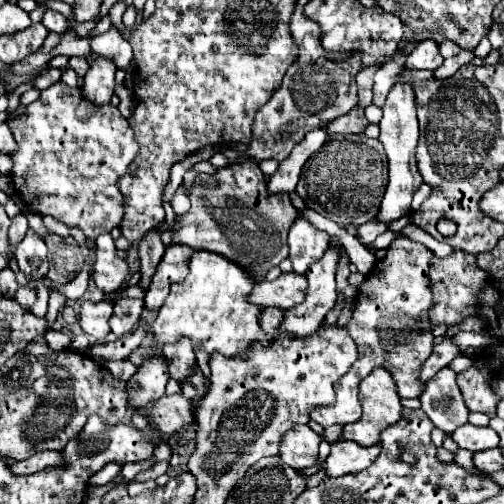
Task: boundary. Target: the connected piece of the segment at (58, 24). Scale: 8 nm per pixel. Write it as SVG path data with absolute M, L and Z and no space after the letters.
M46 10L44 16L42 16L42 24L46 26L46 30L50 32L66 32L66 18L60 14L60 12L54 12L54 10Z

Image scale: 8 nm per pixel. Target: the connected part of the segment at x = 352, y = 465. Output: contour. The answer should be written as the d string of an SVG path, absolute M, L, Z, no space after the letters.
M338 440L330 446L330 456L324 462L324 470L326 476L342 476L342 474L350 474L350 472L362 472L364 468L368 468L374 458L378 456L380 446L358 446L356 442L346 442L346 440Z

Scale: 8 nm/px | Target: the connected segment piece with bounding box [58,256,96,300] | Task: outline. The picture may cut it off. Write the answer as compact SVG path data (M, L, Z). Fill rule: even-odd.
M95 256L87 258L85 265L80 271L80 276L78 276L74 282L68 282L68 284L58 286L58 290L60 290L66 298L70 298L70 300L76 300L76 298L83 296L84 290L88 289L89 271L93 268L95 261Z

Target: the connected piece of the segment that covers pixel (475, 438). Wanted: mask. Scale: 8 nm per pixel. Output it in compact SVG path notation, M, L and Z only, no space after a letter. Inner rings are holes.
M464 424L458 430L454 430L452 440L470 452L482 452L482 450L490 450L490 448L498 448L500 438L492 428L478 428L472 424Z

